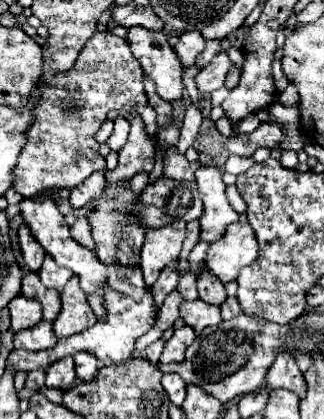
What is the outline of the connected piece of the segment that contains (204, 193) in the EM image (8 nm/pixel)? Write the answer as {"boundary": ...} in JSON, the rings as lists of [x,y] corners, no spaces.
{"boundary":[[[198,167],[196,171],[196,183],[200,191],[200,199],[204,203],[204,213],[200,217],[200,239],[212,243],[226,227],[234,221],[238,221],[238,213],[230,207],[226,199],[226,185],[222,181],[222,171],[216,167]]]}

